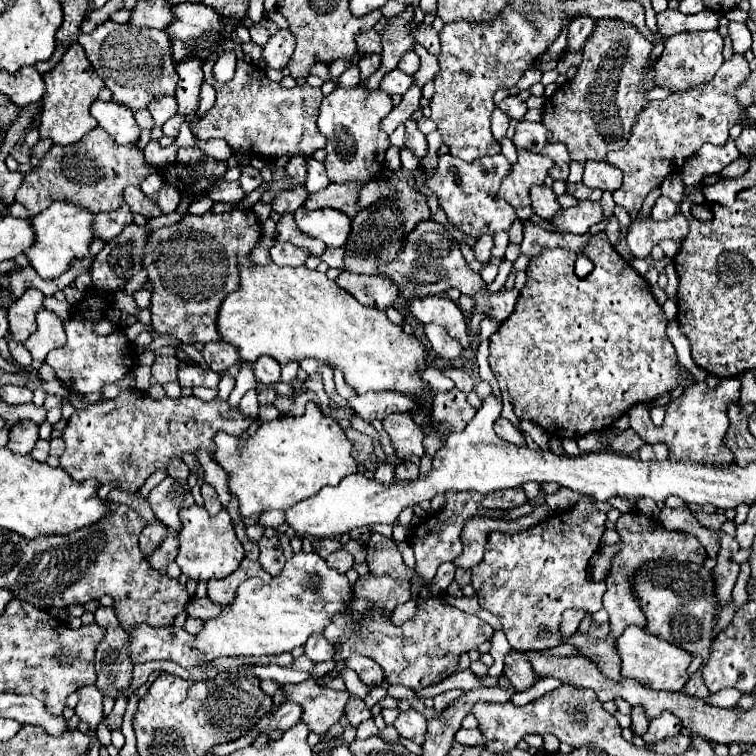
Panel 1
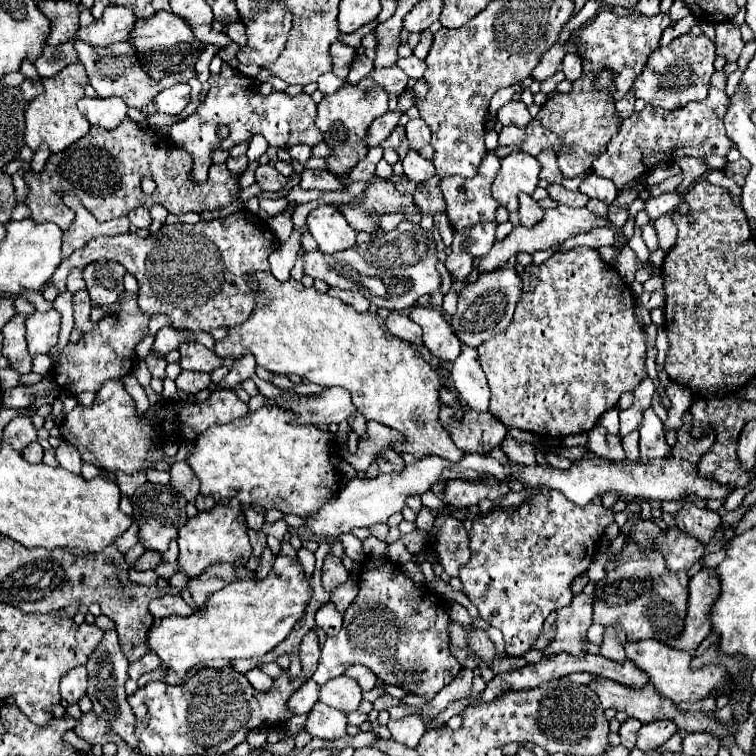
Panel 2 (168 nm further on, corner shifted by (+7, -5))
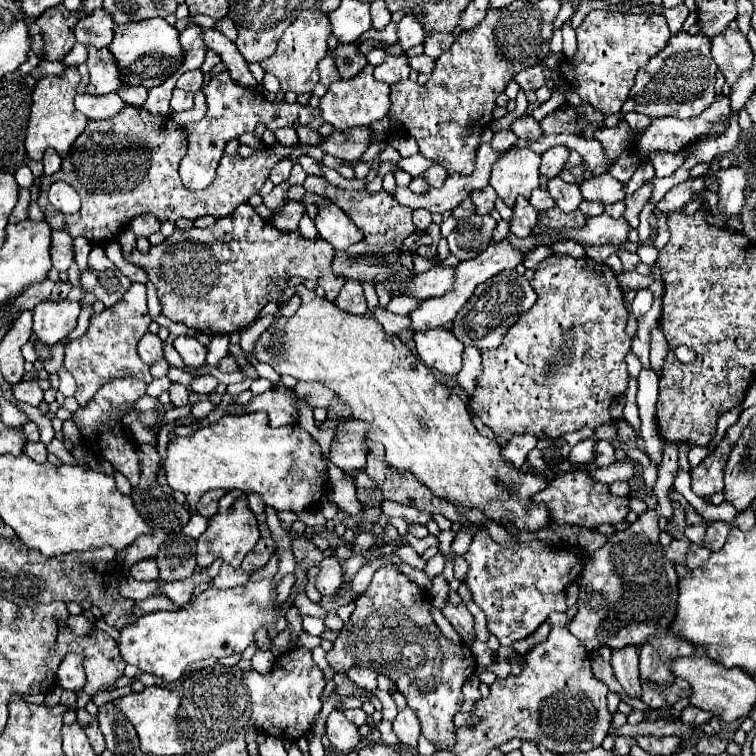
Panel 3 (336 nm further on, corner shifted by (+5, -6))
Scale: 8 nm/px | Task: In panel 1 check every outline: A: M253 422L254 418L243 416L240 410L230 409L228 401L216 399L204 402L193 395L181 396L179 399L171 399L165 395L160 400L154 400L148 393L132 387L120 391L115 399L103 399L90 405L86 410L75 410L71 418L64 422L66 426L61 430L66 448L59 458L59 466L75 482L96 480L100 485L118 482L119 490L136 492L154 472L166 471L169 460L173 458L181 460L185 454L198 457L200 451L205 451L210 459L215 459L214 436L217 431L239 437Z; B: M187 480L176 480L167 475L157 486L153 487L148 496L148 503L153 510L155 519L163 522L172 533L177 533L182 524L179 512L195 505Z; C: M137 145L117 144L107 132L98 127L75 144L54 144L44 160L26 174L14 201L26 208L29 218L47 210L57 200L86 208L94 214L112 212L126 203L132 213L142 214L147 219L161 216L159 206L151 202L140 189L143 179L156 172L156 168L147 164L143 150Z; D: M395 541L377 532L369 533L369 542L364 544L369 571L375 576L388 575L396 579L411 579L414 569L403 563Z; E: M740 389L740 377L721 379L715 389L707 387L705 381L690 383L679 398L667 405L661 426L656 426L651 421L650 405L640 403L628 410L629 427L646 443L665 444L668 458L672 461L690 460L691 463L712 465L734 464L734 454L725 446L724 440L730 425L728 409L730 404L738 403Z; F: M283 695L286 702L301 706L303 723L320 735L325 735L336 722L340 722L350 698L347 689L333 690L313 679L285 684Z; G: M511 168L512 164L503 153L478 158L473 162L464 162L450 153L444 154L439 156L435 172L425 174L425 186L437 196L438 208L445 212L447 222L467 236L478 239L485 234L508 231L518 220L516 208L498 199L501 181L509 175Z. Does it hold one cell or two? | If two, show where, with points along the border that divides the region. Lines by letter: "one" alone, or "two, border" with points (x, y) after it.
A: one
B: one
C: two, border (139, 187), (137, 185), (127, 186), (122, 192), (124, 202)
D: one
E: one
F: one
G: one

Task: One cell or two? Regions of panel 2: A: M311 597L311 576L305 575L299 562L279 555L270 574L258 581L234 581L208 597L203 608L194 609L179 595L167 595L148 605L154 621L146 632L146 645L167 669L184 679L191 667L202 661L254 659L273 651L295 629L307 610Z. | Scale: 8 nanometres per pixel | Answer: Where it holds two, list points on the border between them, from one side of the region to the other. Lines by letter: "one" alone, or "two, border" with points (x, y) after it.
A: two, border (196, 611), (185, 616), (171, 615), (159, 619)

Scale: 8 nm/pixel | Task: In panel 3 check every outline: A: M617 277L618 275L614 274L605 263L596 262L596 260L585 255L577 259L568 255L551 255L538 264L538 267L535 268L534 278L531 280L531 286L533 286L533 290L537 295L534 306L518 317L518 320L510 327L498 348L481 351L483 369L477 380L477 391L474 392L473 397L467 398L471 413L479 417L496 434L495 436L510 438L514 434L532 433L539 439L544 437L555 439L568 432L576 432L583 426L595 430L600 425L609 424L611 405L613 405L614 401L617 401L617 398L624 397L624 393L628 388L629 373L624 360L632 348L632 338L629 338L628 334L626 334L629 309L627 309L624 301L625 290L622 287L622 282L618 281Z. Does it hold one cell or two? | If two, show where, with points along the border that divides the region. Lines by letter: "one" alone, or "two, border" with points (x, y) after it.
A: one

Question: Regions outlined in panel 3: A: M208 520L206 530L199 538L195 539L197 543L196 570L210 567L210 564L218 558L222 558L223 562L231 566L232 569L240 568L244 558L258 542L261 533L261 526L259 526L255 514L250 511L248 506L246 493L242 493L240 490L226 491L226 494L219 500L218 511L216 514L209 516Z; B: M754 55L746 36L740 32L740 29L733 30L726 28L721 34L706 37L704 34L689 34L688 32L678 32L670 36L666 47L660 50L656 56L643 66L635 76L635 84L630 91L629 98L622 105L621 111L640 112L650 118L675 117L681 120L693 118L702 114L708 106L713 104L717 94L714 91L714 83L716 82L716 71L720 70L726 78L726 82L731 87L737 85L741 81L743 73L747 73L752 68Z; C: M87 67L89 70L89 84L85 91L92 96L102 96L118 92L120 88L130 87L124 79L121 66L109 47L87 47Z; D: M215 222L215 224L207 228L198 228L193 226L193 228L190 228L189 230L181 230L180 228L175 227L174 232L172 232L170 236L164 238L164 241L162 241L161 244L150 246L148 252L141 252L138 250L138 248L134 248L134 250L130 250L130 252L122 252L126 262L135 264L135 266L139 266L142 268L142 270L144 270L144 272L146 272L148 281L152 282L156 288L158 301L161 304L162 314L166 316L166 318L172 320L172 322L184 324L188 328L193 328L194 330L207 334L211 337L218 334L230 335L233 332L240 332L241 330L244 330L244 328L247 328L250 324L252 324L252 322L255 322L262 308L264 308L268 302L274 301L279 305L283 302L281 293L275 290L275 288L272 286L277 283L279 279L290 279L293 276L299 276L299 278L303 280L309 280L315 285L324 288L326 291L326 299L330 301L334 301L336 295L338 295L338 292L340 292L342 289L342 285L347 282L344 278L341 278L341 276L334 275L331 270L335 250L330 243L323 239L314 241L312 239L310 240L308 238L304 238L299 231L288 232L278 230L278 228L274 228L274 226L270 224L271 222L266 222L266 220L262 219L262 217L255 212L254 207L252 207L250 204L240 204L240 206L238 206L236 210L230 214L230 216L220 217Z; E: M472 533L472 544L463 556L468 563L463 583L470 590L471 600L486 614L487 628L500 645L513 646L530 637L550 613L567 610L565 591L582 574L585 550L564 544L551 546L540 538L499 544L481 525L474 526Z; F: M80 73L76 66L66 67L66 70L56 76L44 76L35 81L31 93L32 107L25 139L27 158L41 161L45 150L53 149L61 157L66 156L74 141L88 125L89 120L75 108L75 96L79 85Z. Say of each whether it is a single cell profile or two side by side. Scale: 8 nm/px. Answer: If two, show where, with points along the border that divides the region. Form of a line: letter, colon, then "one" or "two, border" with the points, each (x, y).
A: one
B: two, border (711, 39), (710, 54), (714, 64), (719, 69)
C: one
D: one
E: one
F: one

